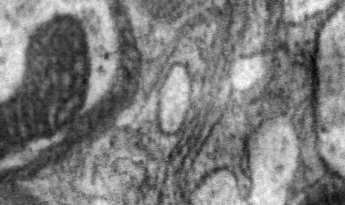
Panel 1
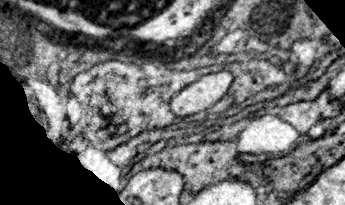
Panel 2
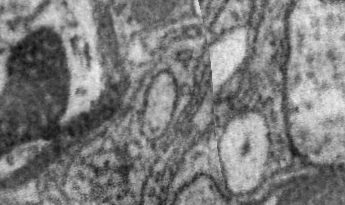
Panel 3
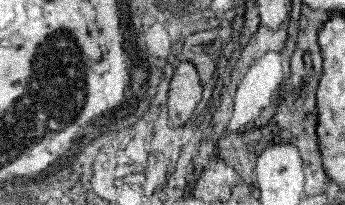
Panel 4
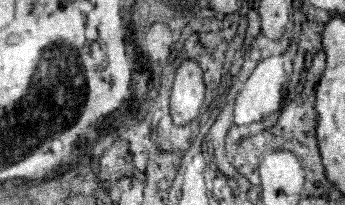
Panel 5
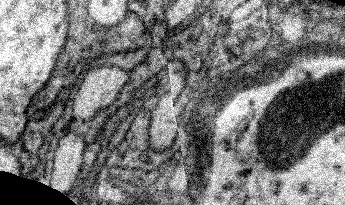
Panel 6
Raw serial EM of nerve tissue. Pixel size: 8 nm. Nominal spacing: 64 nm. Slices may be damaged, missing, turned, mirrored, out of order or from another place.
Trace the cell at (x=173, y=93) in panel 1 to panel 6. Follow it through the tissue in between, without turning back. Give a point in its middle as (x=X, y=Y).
(x=168, y=117)

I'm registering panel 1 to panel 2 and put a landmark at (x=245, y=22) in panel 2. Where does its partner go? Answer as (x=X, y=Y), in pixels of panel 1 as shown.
(x=151, y=18)

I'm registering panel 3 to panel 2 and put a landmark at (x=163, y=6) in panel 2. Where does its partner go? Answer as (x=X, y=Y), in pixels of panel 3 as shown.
(x=65, y=77)

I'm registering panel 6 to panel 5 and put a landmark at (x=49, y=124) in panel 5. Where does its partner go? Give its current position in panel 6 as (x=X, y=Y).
(x=308, y=100)

